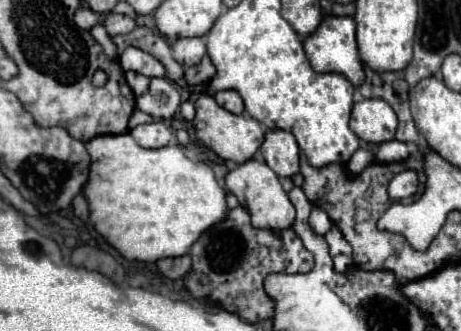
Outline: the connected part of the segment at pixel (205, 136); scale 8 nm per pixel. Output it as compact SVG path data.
M200 95L196 99L194 107L196 107L196 117L194 117L192 125L194 125L198 141L202 145L206 145L208 149L212 149L224 161L246 163L260 149L260 143L264 141L264 131L262 131L260 123L256 119L252 119L250 115L234 115L234 113L226 111L224 107L220 107L214 101L212 95Z

